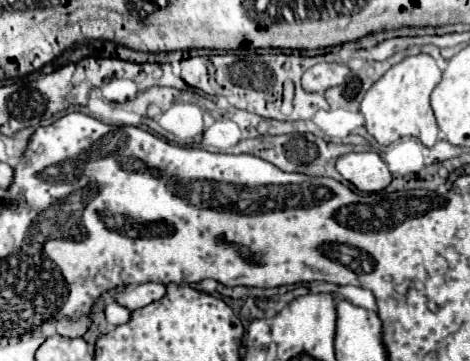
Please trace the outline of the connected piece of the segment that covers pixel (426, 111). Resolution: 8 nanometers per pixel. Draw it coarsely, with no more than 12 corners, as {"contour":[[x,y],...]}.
{"contour":[[429,55],[393,65],[363,97],[379,145],[439,129],[429,95],[443,71]]}

